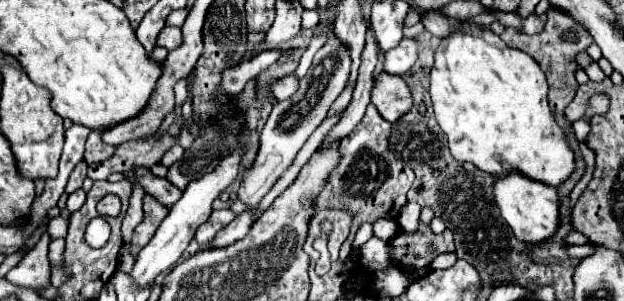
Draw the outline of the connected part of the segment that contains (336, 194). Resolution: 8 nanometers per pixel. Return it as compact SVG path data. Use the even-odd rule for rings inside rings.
M369 104L367 112L365 112L363 120L357 124L357 128L339 142L339 154L341 154L339 164L331 170L331 176L327 178L319 196L315 198L315 212L319 212L319 210L347 210L353 216L351 236L347 238L347 244L349 244L349 240L355 238L355 232L363 222L375 222L385 216L397 218L401 208L407 202L405 196L413 184L413 170L405 162L397 162L395 156L389 152L389 148L387 148L389 130L391 130L391 124L387 120L383 120L383 116L379 116L379 112L373 104Z

